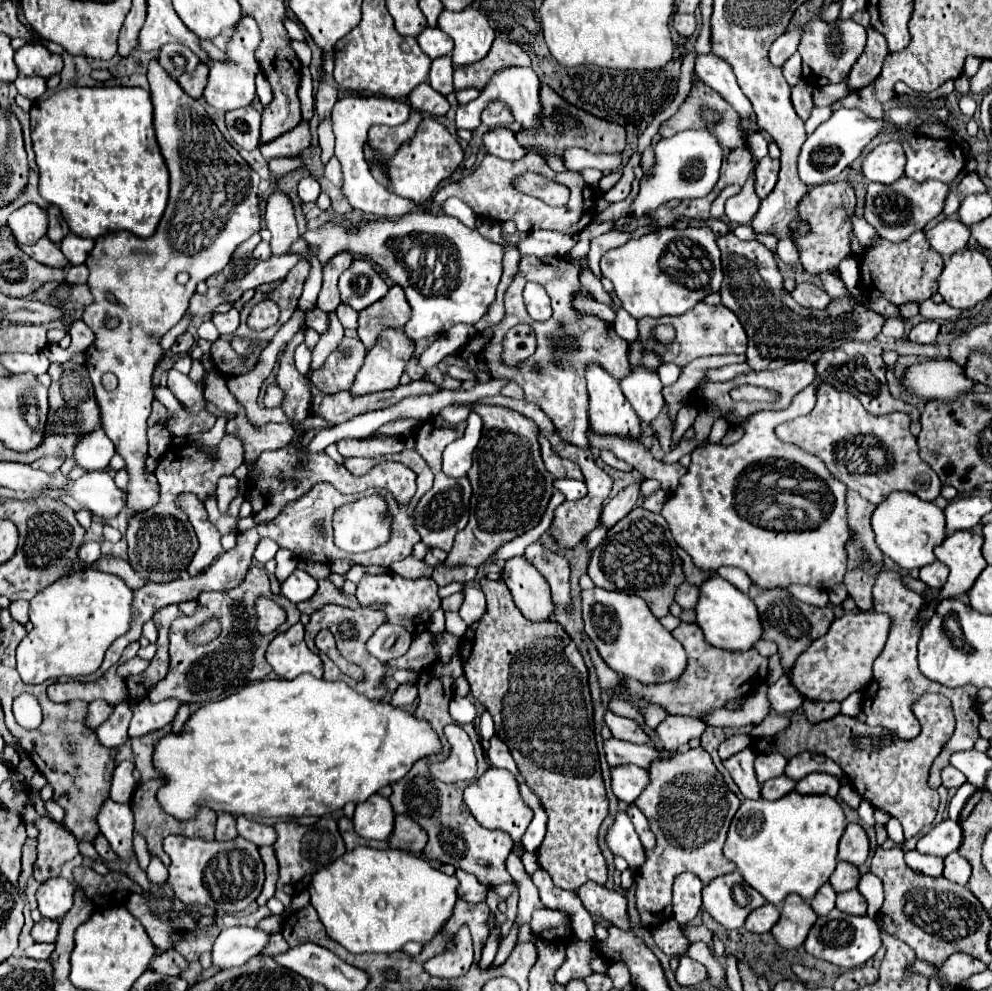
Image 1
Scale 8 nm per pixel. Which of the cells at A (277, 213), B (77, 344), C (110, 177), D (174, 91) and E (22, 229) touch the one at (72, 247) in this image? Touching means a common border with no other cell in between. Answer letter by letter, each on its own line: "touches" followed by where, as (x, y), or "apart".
A: apart
B: apart
C: touches (81, 236)
D: touches (89, 253)
E: apart

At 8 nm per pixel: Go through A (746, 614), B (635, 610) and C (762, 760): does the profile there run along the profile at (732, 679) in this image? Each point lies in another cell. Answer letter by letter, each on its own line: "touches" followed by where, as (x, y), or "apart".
A: touches (718, 647)
B: touches (664, 682)
C: apart

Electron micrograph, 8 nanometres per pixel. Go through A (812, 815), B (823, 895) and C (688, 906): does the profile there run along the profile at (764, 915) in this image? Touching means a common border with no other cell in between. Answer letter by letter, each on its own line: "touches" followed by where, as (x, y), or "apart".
A: touches (774, 904)
B: apart
C: apart

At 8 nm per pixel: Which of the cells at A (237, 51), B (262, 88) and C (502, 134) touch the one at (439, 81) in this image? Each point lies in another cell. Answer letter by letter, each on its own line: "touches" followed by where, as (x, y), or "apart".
A: apart
B: apart
C: apart

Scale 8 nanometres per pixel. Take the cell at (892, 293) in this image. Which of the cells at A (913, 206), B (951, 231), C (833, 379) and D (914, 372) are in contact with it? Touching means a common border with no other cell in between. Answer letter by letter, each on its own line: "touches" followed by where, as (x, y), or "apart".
A: touches (900, 241)
B: touches (932, 247)
C: apart
D: apart

